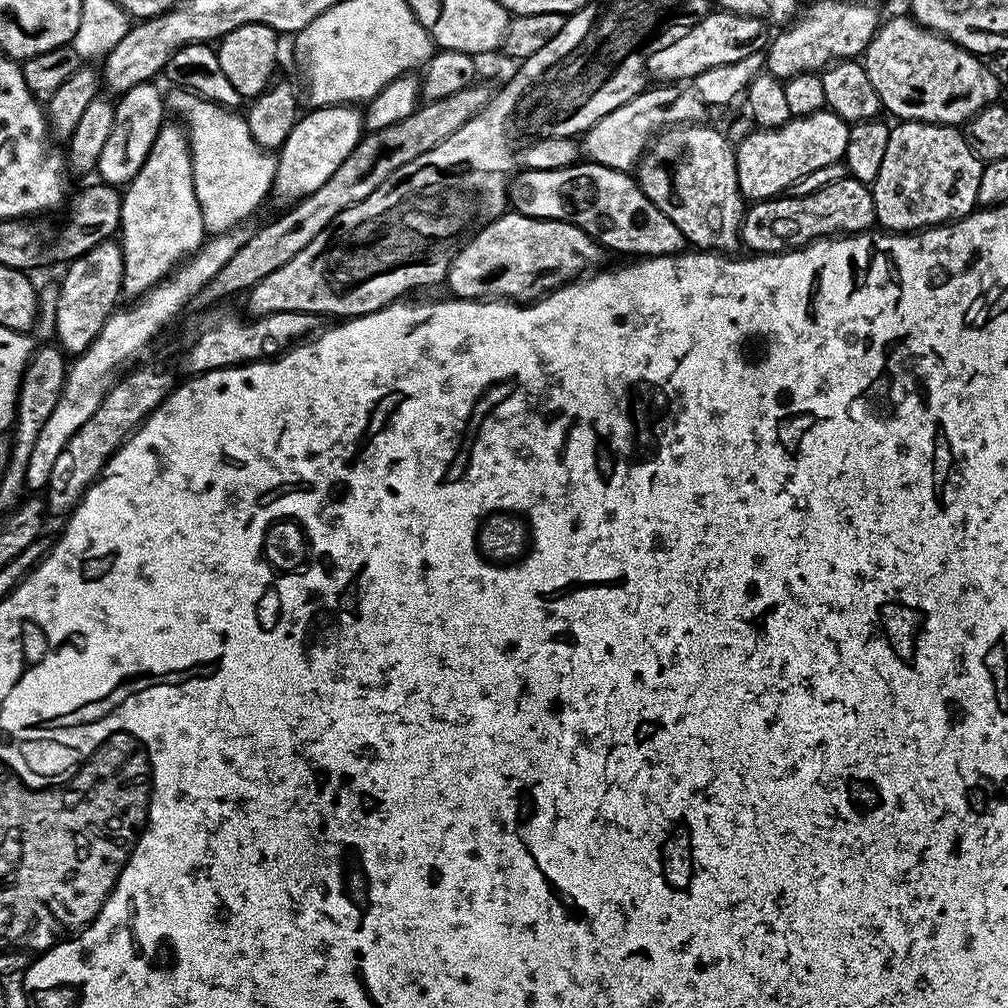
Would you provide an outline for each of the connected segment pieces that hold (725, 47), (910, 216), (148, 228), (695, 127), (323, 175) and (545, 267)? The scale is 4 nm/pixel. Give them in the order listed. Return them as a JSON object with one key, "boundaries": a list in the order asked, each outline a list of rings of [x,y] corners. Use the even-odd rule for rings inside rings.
{"boundaries":[[[[723,10],[709,11],[678,42],[670,42],[670,46],[662,46],[662,50],[652,52],[648,56],[647,75],[656,82],[680,82],[676,80],[695,81],[696,76],[714,67],[726,66],[746,58],[761,47],[760,39],[764,36],[765,21],[753,16],[743,16],[737,12]]],[[[905,120],[897,123],[889,134],[889,141],[886,144],[886,154],[883,155],[882,159],[882,166],[879,167],[877,177],[874,178],[870,185],[872,197],[874,198],[876,224],[879,225],[883,231],[903,234],[905,232],[919,232],[926,228],[935,228],[938,224],[947,224],[953,220],[960,220],[963,216],[968,216],[977,207],[978,181],[982,179],[983,169],[984,164],[968,145],[965,133],[961,131],[959,127],[946,124],[927,124],[926,122],[918,122],[917,120]]],[[[168,122],[160,129],[158,138],[154,138],[154,146],[150,146],[150,154],[146,154],[146,162],[142,162],[142,170],[134,174],[122,192],[118,243],[124,259],[122,292],[128,298],[142,296],[165,280],[177,266],[193,256],[206,239],[206,221],[194,190],[192,148],[188,144],[187,131],[179,123],[176,124]]],[[[697,122],[695,124],[677,124],[675,126],[665,127],[664,131],[659,133],[648,145],[646,154],[640,157],[640,163],[635,169],[634,175],[640,182],[640,188],[646,194],[646,198],[650,198],[650,202],[654,202],[654,206],[658,206],[658,210],[662,210],[662,214],[666,214],[666,218],[670,218],[670,222],[674,222],[674,226],[678,226],[678,230],[682,230],[685,241],[693,249],[711,250],[721,254],[735,253],[735,248],[741,247],[740,225],[743,222],[746,209],[746,197],[740,192],[738,186],[738,178],[736,177],[736,154],[733,145],[730,143],[727,135],[723,131],[720,132],[716,128],[707,128],[707,123]]],[[[325,104],[313,107],[297,119],[294,130],[286,142],[278,149],[276,156],[276,177],[272,183],[272,192],[287,202],[296,202],[309,196],[358,146],[360,137],[365,135],[364,118],[359,107],[350,104]]],[[[508,210],[464,243],[462,250],[458,250],[454,262],[448,267],[446,285],[448,284],[449,290],[452,291],[449,293],[453,297],[462,300],[507,298],[513,302],[531,302],[595,269],[599,265],[596,263],[600,260],[600,252],[602,253],[601,245],[570,222],[543,220]]]]}

